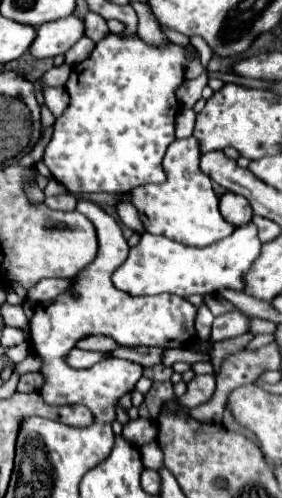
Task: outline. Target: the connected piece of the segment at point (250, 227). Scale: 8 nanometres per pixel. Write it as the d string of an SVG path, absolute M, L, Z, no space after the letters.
M252 222L236 228L230 236L206 246L192 248L164 236L142 234L138 246L130 248L126 262L114 272L112 282L118 290L132 296L154 296L154 294L176 294L182 298L200 294L218 294L224 288L246 294L246 274L252 262L260 256L262 244L258 240L258 230Z

